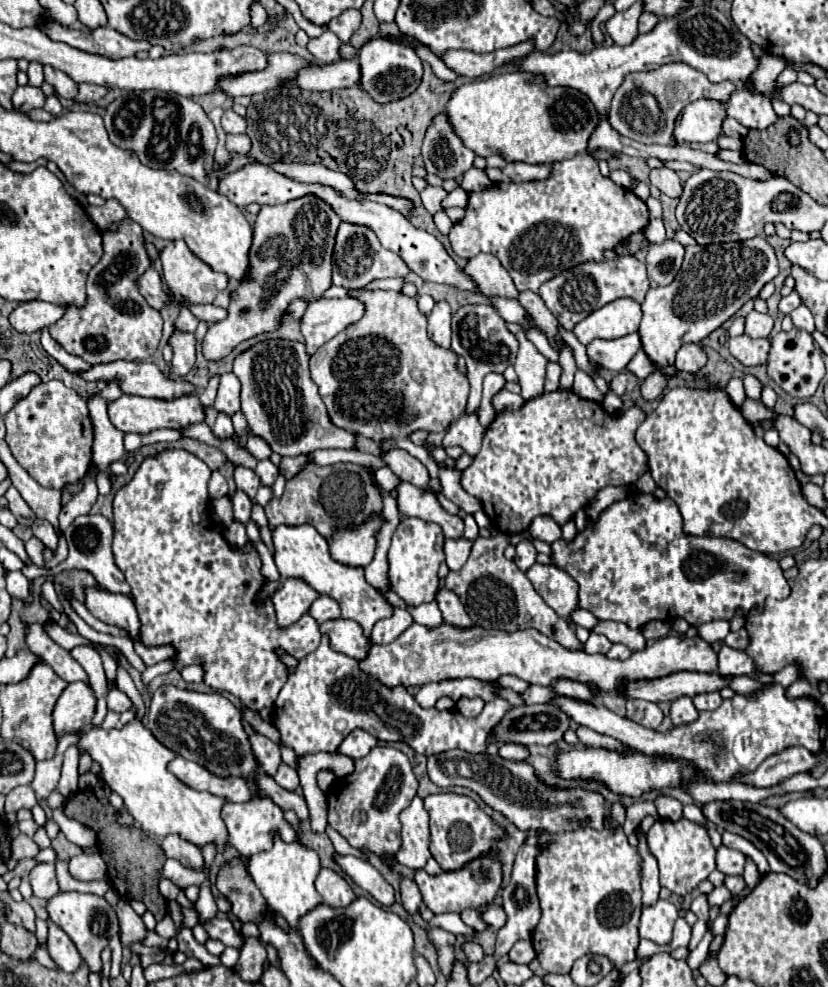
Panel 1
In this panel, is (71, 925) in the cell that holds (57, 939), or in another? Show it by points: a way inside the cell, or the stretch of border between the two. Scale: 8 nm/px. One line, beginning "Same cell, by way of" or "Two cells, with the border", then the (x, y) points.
Two cells, with the border (49, 920), (53, 921), (72, 939), (85, 964)

